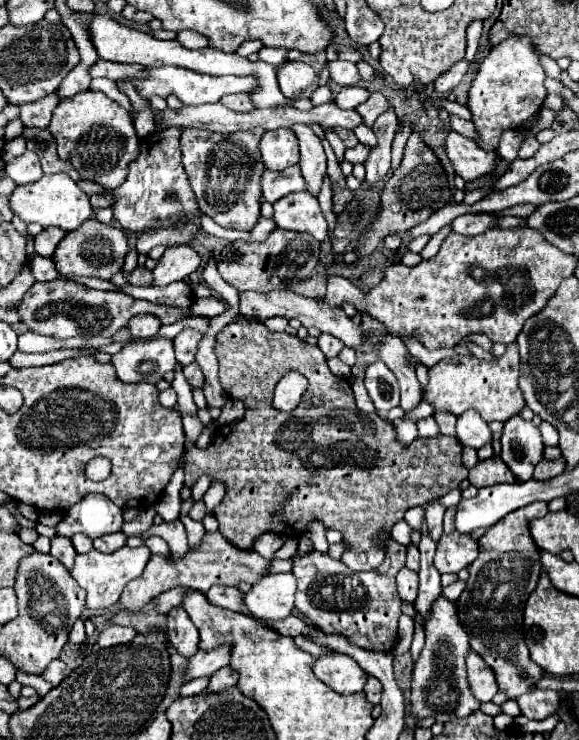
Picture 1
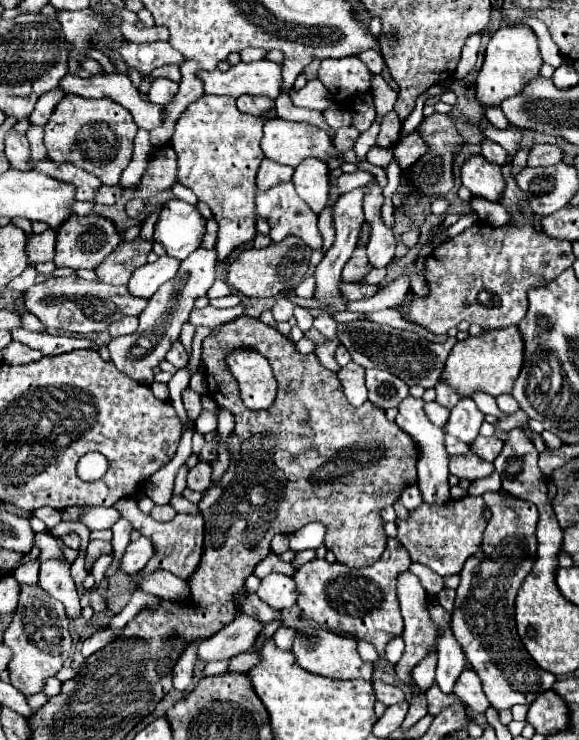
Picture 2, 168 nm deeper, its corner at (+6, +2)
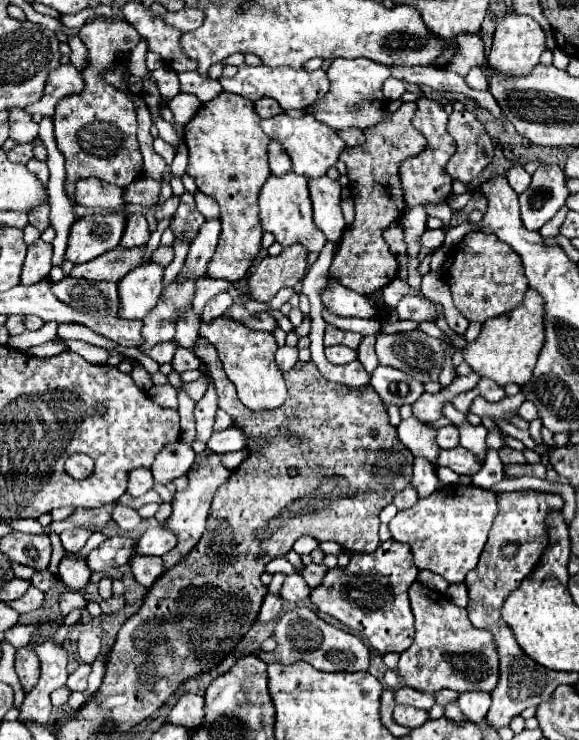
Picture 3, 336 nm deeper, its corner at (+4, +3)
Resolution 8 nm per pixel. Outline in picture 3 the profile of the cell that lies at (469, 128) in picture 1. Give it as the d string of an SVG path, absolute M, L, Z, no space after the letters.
M514 167L508 171L508 183L516 193L524 193L528 189L530 181L532 181L532 177L524 171L524 167Z

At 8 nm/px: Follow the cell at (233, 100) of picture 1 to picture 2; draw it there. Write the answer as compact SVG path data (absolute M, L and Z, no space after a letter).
M244 94L236 100L236 108L240 112L246 112L246 114L262 114L262 110L268 110L270 106L274 106L274 100L270 98L262 98L262 96L250 96L250 94Z

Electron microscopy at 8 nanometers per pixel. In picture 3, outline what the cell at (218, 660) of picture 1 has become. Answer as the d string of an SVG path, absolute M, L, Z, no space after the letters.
M268 593L264 603L262 603L262 609L260 609L260 617L258 617L258 623L268 623L268 621L274 621L280 617L282 613L282 597L278 593Z

